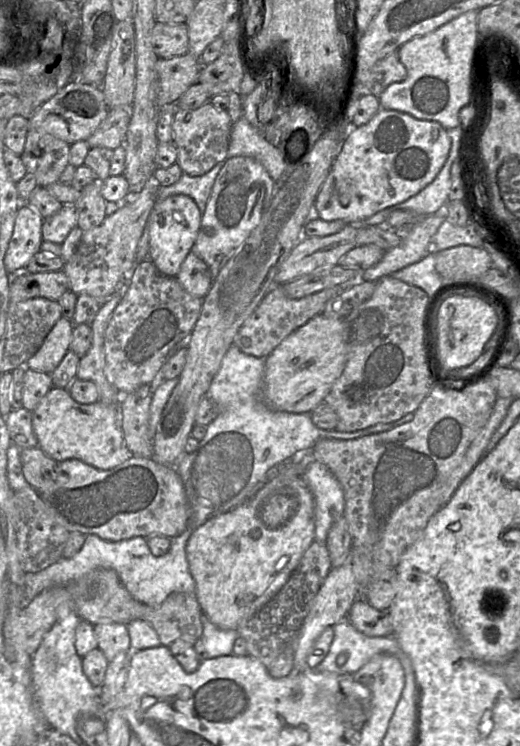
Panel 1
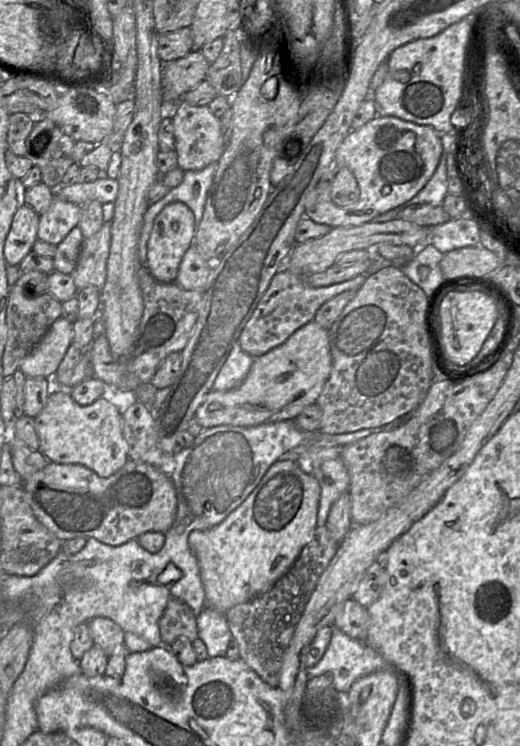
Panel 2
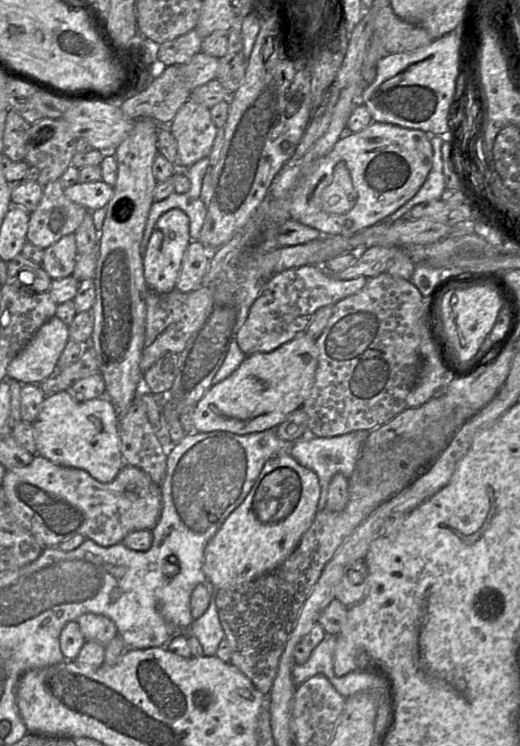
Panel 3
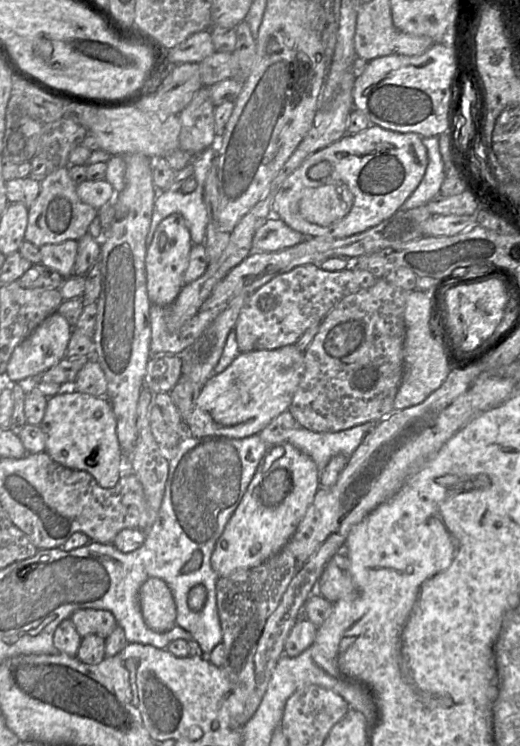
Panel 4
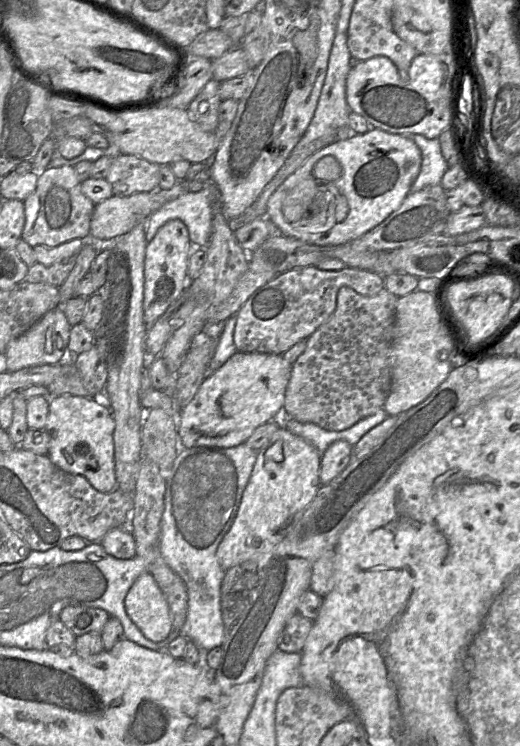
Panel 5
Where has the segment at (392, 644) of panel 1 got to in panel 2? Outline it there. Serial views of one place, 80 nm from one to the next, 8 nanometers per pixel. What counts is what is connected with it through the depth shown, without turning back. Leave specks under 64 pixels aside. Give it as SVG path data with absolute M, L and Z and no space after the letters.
M333 626L325 654L315 666L307 668L307 675L310 679L331 673L335 688L348 693L358 679L386 669L388 663L365 641L353 639Z

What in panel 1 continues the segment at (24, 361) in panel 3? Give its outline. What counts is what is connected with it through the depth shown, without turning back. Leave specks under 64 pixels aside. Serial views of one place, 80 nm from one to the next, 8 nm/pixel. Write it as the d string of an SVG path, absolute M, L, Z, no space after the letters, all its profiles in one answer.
M61 317L47 335L39 350L25 363L25 367L51 374L70 350L73 327L72 321Z

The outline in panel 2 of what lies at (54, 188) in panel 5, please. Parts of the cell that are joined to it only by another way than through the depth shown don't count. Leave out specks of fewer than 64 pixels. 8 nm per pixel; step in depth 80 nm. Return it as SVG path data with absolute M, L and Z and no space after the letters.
M55 196L49 209L39 216L37 239L58 245L77 227L80 211L79 205Z

